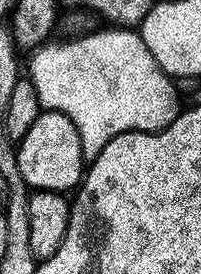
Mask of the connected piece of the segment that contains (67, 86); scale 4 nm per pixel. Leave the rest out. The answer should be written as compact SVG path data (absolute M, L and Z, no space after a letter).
M99 29L78 38L63 38L58 43L47 41L29 56L28 77L36 85L40 105L47 111L64 113L76 125L80 133L80 149L83 160L95 159L120 133L129 131L162 131L177 117L178 91L175 80L156 65L156 57L148 53L141 34L134 29Z

